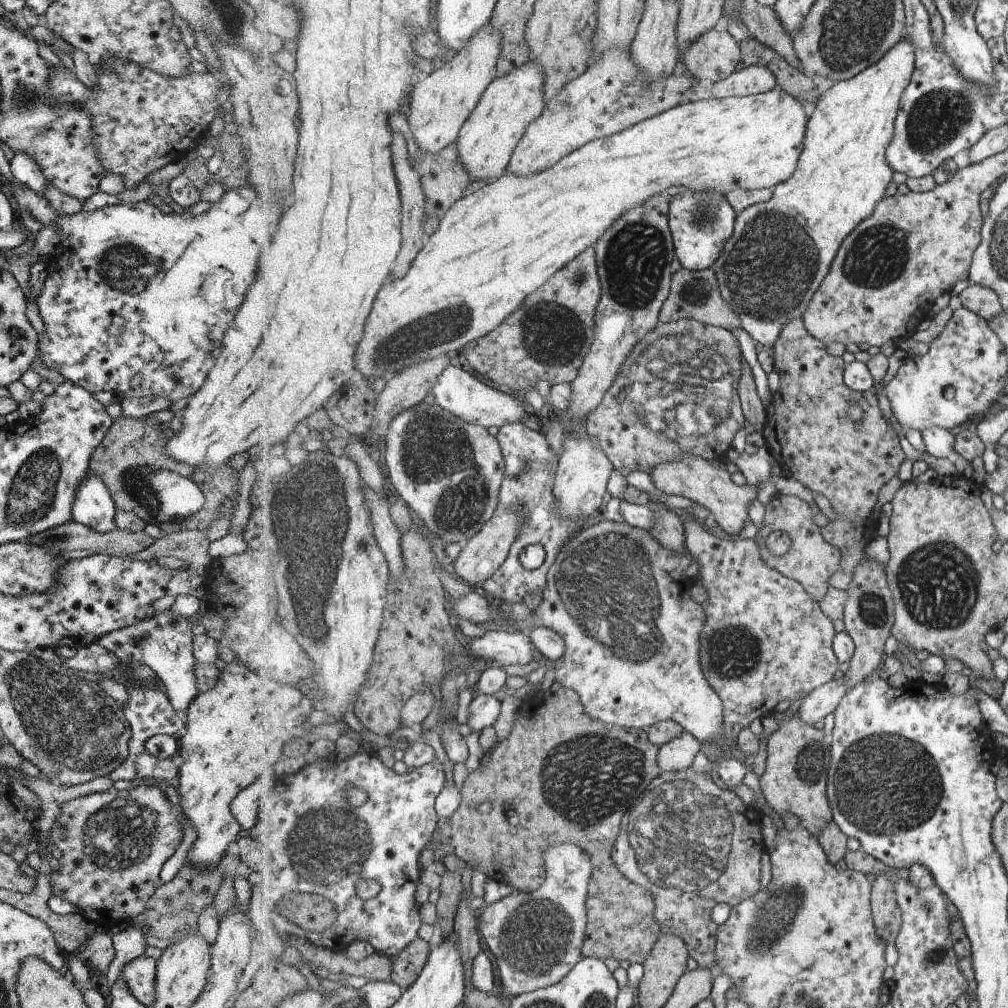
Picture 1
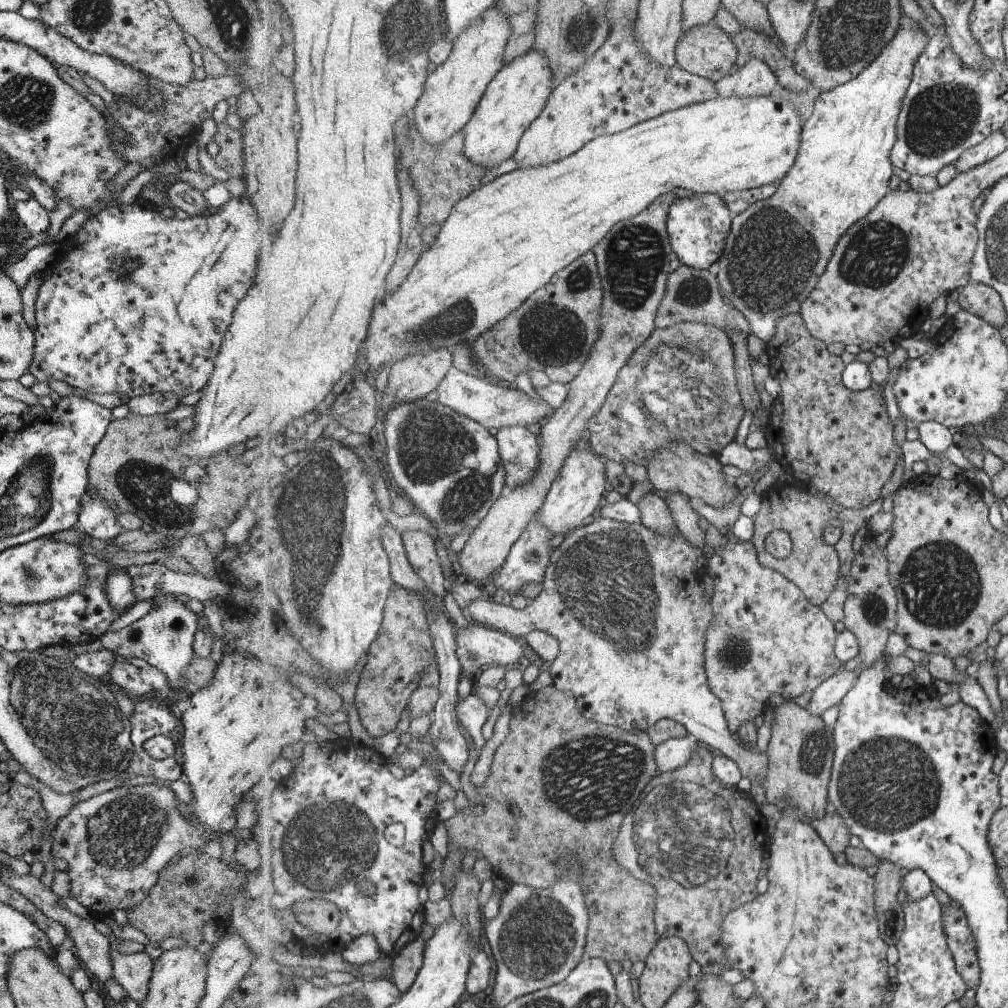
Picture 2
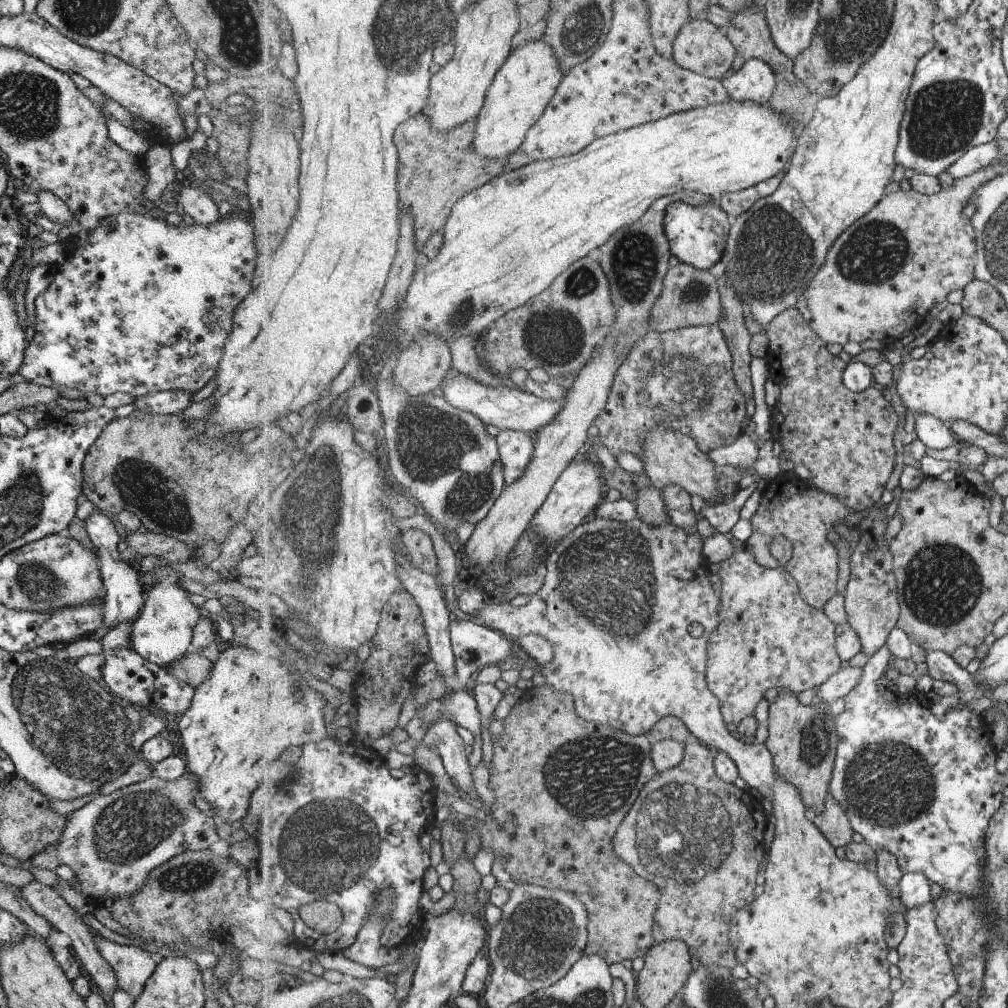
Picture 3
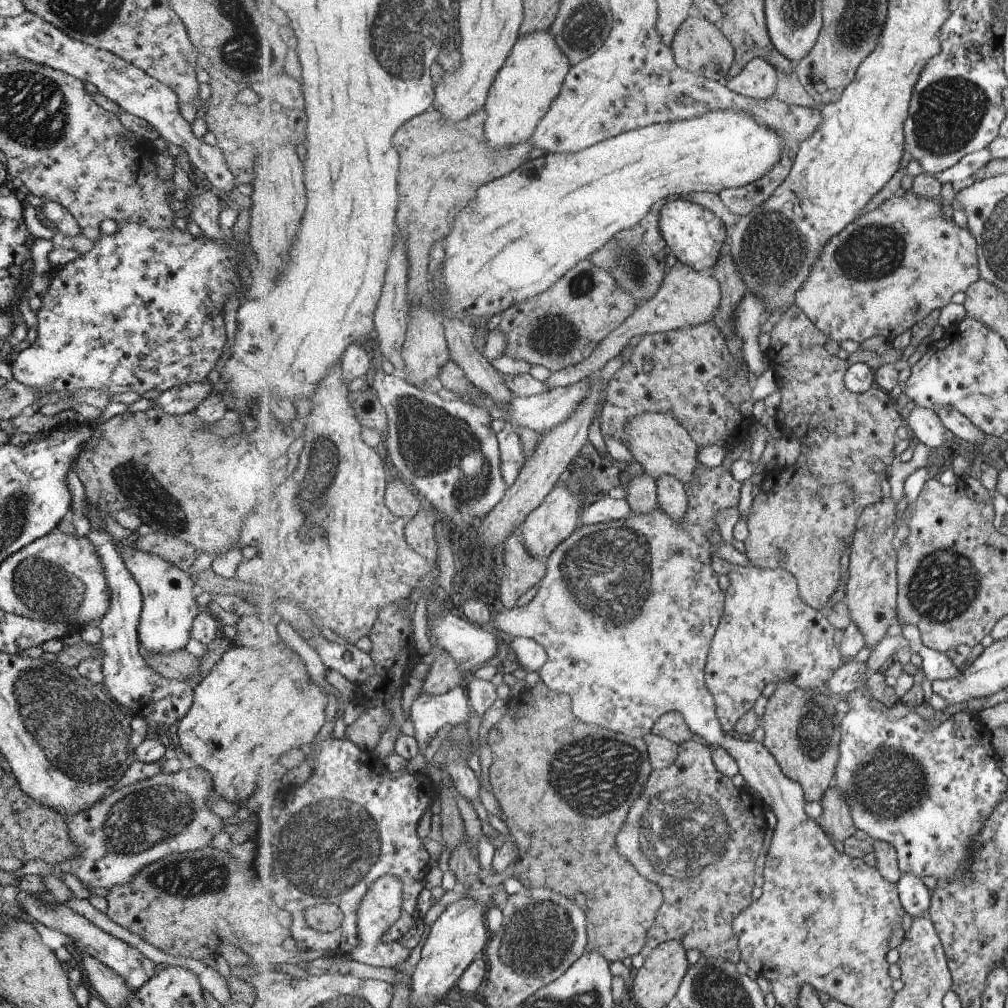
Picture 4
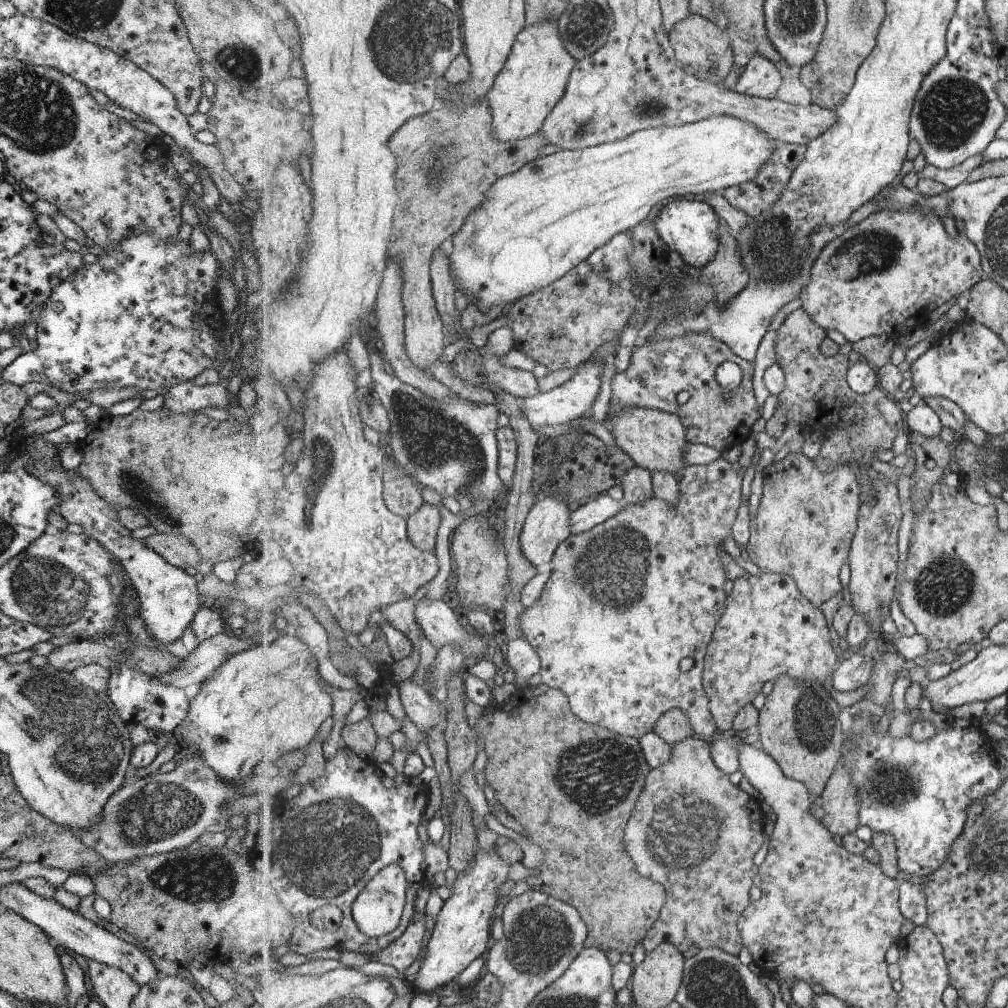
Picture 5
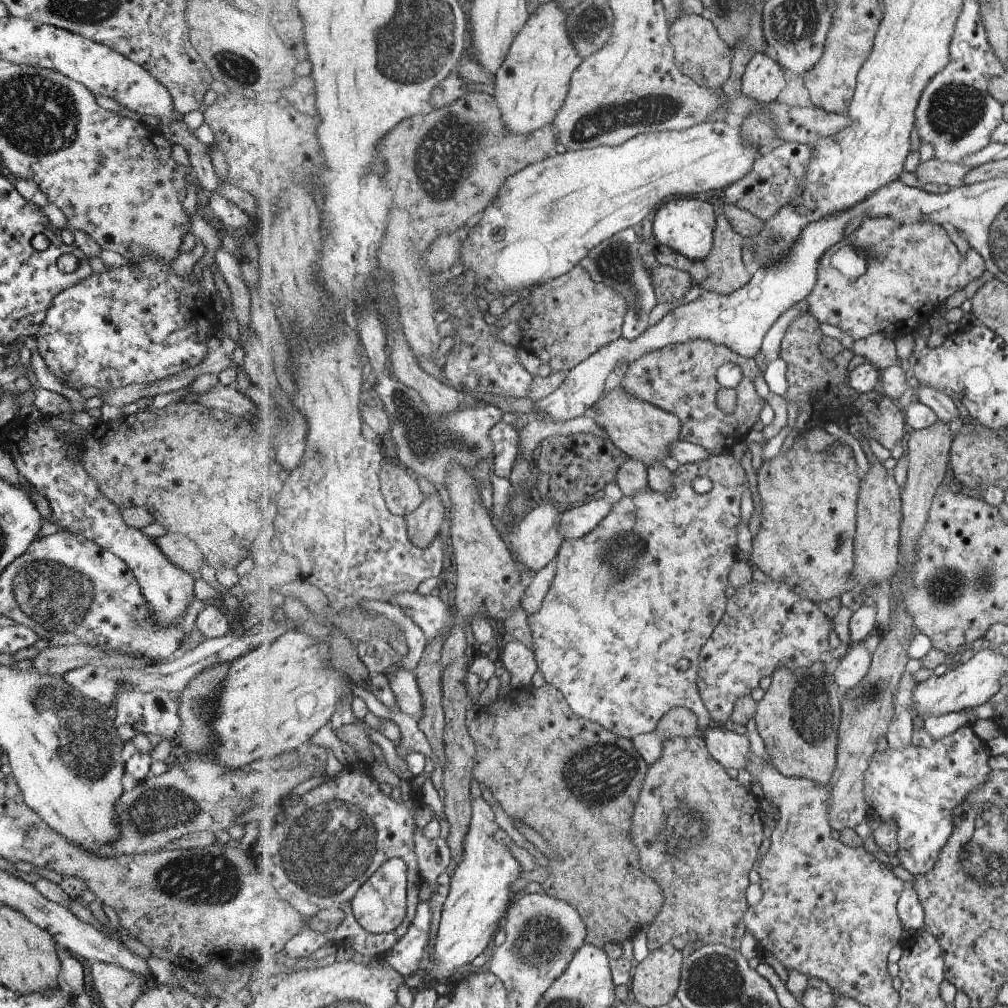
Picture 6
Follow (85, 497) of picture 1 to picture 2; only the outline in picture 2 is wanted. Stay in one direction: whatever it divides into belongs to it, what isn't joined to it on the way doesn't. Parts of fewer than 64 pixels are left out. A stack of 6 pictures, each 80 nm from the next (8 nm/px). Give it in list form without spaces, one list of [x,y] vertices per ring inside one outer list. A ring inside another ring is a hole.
[[[89,495],[89,502],[80,505],[77,515],[77,526],[86,533],[95,546],[111,544],[112,540],[122,531],[116,514],[98,495]]]

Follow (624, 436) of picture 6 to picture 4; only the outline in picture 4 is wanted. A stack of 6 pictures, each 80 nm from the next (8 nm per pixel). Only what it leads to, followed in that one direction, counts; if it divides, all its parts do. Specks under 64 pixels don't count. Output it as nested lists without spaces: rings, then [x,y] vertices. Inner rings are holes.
[[[646,412],[633,417],[625,426],[627,449],[633,459],[639,462],[644,472],[650,474],[655,480],[660,476],[676,476],[683,484],[694,479],[695,471],[701,466],[698,459],[700,448],[695,440],[671,413]]]

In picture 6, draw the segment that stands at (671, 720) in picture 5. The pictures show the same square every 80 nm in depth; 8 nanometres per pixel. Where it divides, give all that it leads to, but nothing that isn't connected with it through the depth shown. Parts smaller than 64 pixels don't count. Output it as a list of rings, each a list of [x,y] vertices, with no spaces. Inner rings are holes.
[[[687,707],[672,708],[658,724],[657,733],[664,739],[692,737],[699,728],[699,718]]]

